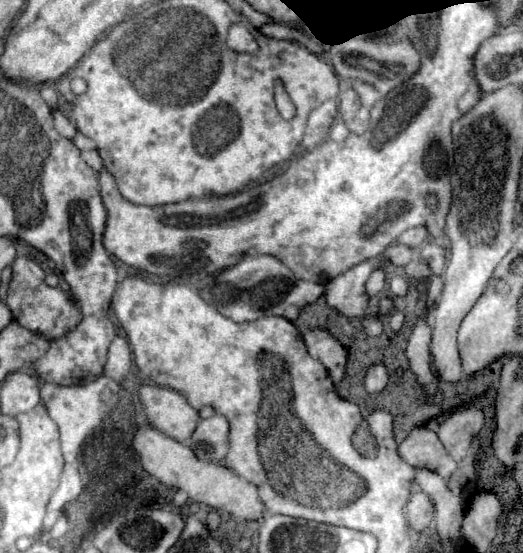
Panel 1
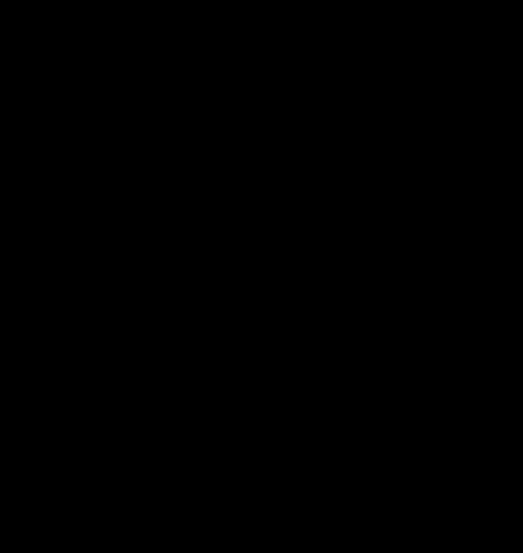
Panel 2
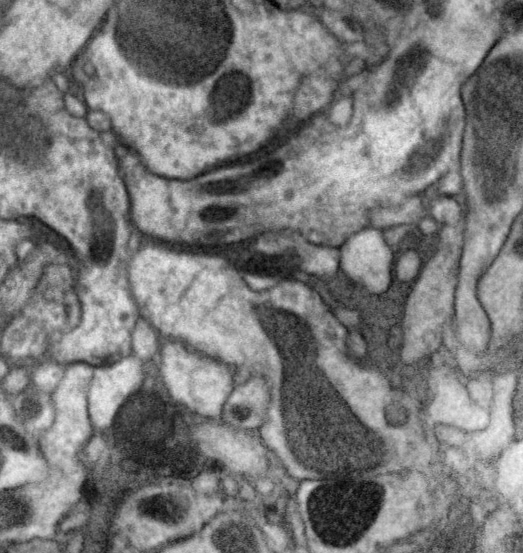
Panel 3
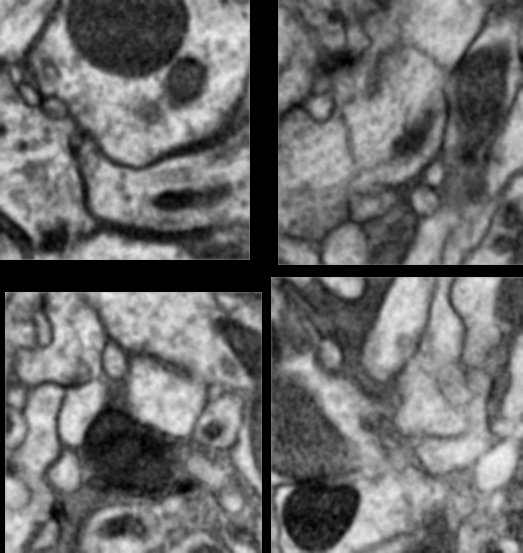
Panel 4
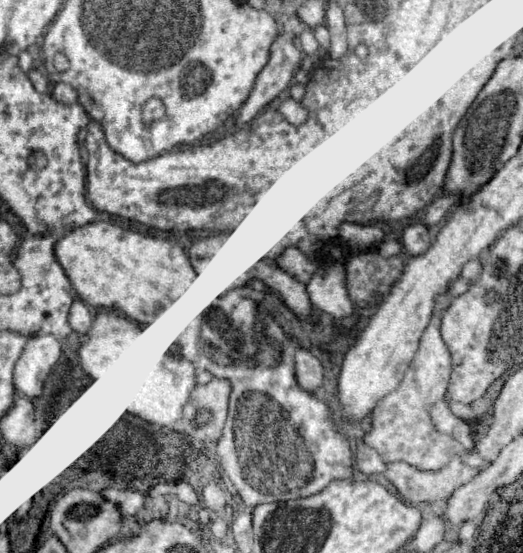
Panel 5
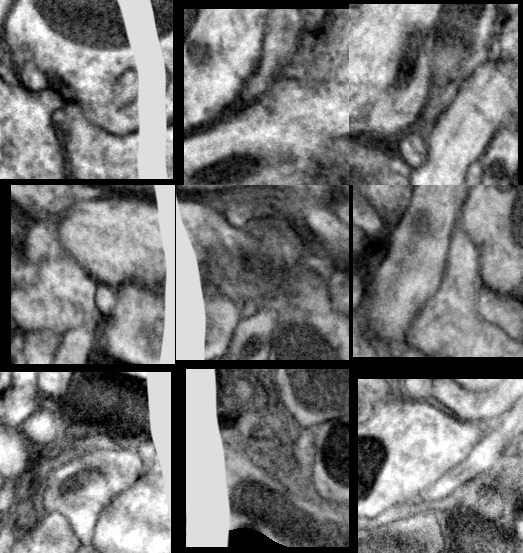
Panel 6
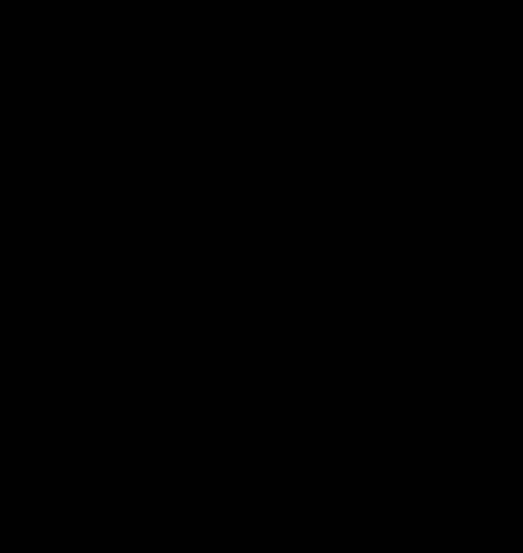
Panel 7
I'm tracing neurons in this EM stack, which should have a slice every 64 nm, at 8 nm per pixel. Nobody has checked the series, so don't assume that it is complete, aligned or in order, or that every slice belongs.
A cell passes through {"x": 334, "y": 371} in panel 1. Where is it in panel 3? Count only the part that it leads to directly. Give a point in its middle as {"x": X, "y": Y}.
{"x": 350, "y": 320}

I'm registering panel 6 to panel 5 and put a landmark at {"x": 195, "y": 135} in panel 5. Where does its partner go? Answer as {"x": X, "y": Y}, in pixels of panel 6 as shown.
{"x": 214, "y": 113}

